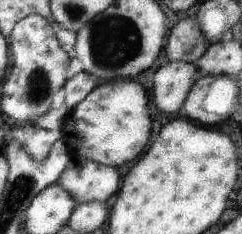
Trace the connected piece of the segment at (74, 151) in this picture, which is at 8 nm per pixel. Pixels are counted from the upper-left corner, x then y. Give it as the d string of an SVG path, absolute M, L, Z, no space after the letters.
M102 80L102 84L72 110L72 118L76 120L76 132L80 136L68 144L70 154L102 166L120 168L138 160L152 138L148 92L138 80Z

